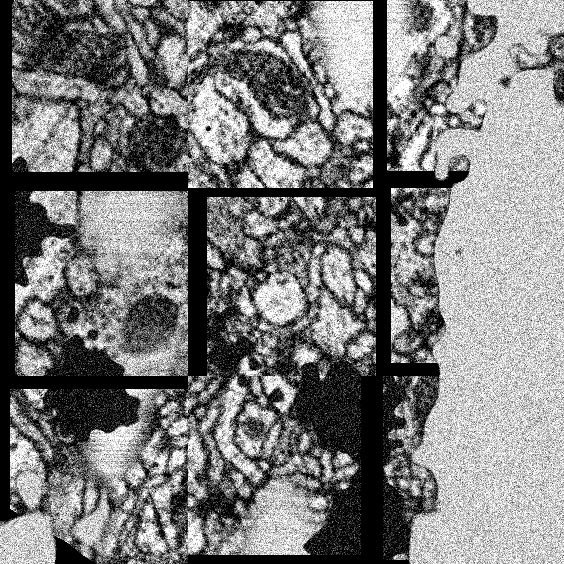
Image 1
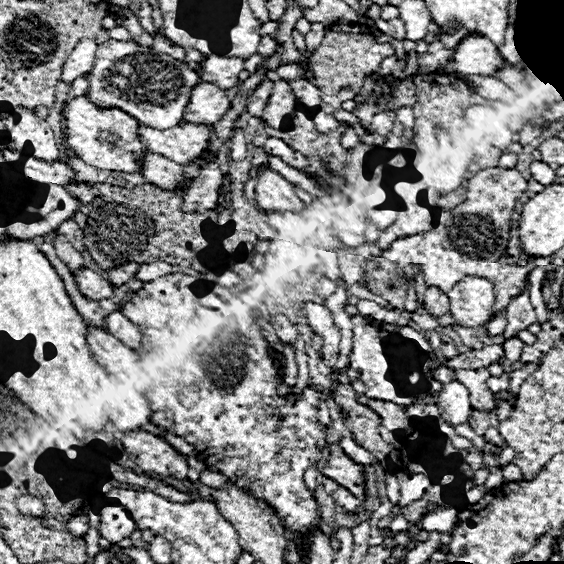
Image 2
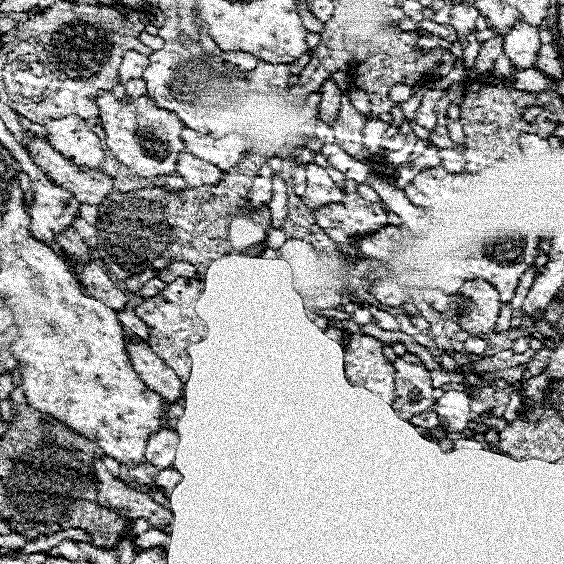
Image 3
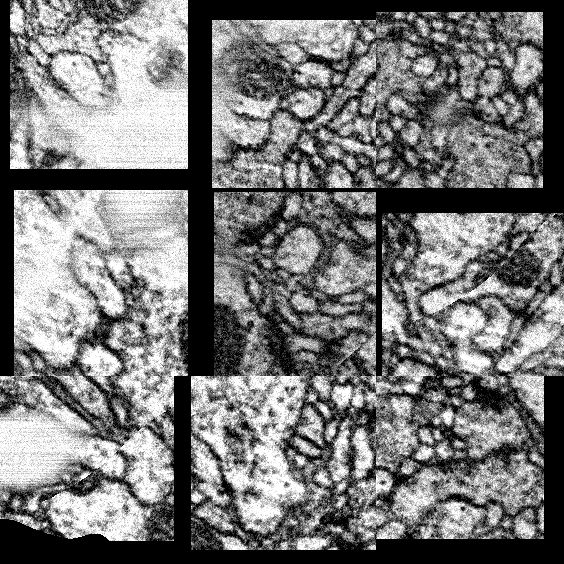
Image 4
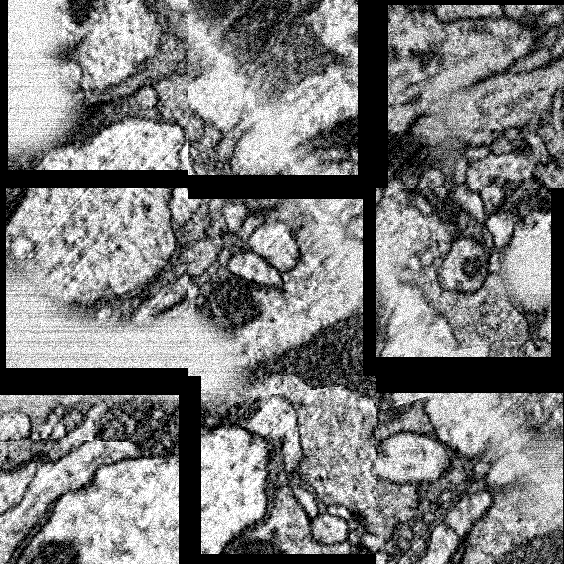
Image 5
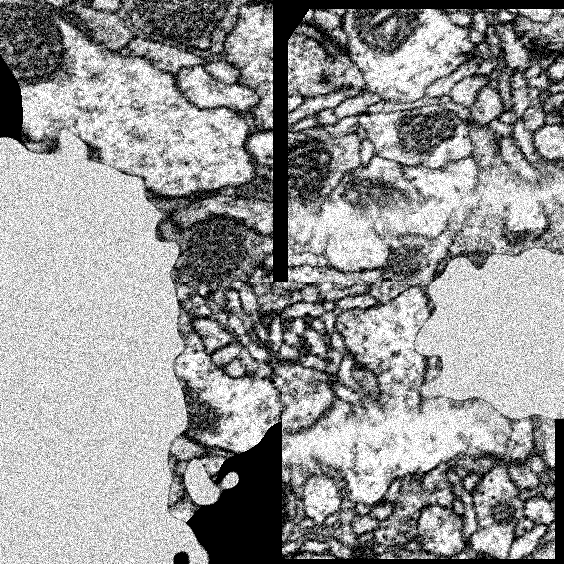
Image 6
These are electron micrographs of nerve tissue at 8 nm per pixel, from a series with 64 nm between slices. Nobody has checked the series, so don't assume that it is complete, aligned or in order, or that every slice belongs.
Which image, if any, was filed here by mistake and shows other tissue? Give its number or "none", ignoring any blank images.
5

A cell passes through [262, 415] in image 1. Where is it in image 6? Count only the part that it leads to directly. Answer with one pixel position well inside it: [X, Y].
[500, 508]

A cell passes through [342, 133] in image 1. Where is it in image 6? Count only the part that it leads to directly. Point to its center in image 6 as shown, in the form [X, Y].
[463, 93]

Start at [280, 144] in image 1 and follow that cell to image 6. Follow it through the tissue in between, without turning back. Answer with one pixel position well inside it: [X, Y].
[489, 106]

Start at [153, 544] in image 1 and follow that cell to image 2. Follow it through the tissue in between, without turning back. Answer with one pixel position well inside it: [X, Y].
[344, 497]

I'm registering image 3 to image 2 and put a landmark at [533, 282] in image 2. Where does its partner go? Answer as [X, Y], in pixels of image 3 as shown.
[533, 288]

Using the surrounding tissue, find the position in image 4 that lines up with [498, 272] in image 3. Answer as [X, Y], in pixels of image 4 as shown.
[511, 295]

